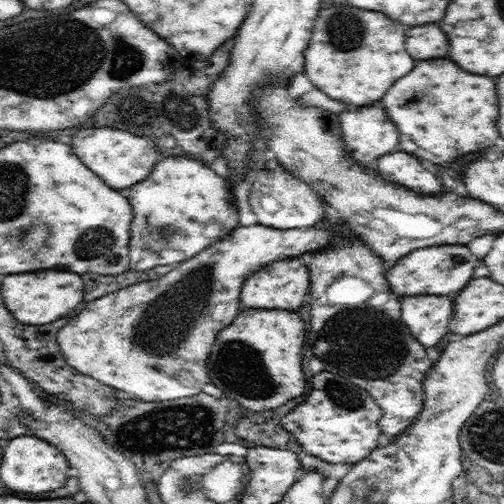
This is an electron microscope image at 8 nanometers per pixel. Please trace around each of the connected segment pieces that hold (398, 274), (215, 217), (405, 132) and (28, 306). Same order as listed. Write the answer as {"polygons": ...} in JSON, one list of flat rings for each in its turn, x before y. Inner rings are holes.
{"polygons":[[[460,244,418,248,388,268,386,278,394,294,400,298,418,296,418,294,444,296,450,292,460,292,470,282,476,262,478,258,466,246,460,246]],[[174,156,158,162,144,182,130,187,128,201,134,214,130,225,129,268,144,272,156,266,175,266,234,231,240,218,235,202,230,200,230,190,227,178,218,176,198,160]],[[438,58,418,62,414,72,390,86,380,103,387,117,397,126,399,144,404,151,418,158,426,158,432,164,446,166,460,156,476,152,476,148,492,146,500,136,496,128,498,94,494,80,480,74,470,74,452,60]],[[36,270,3,276,2,300,22,324,42,325,66,316,82,302,85,284,79,274,58,270]]]}

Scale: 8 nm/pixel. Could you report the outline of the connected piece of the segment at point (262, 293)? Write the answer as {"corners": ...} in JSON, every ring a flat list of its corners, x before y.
{"corners":[[292,257,290,260,278,260,263,266,262,270,256,270,244,281,241,290,241,306,246,309,286,309,295,311,302,302,309,298,311,278,308,278,308,270,302,264,300,257]]}

